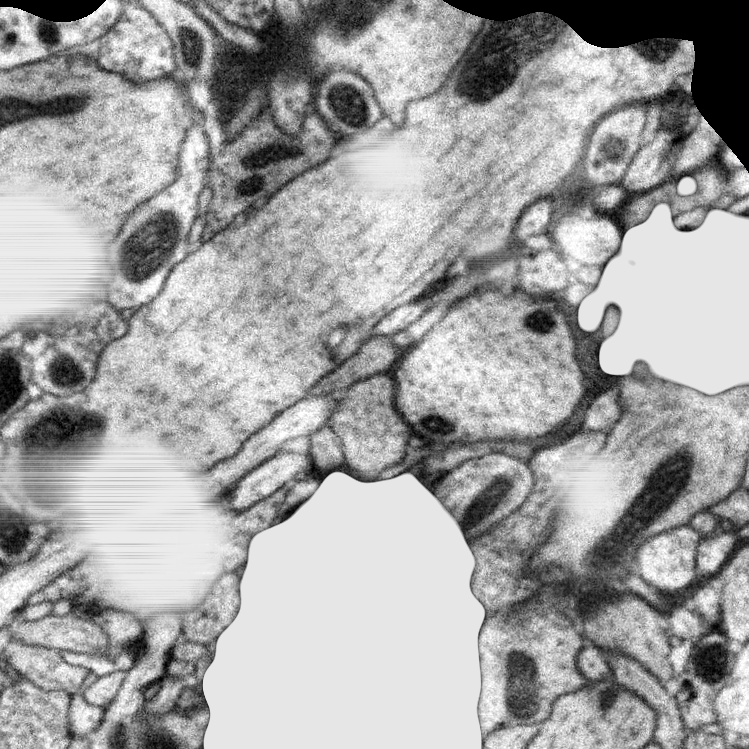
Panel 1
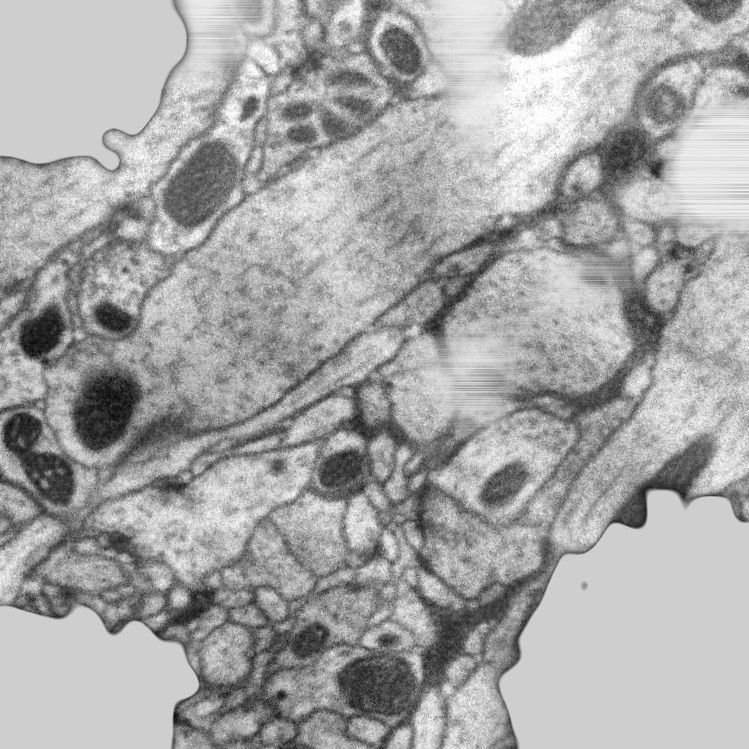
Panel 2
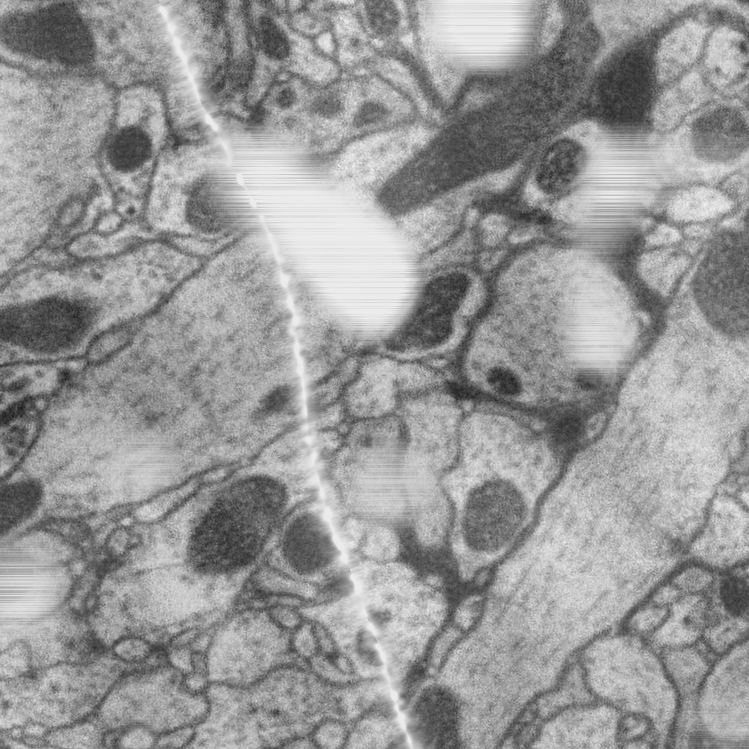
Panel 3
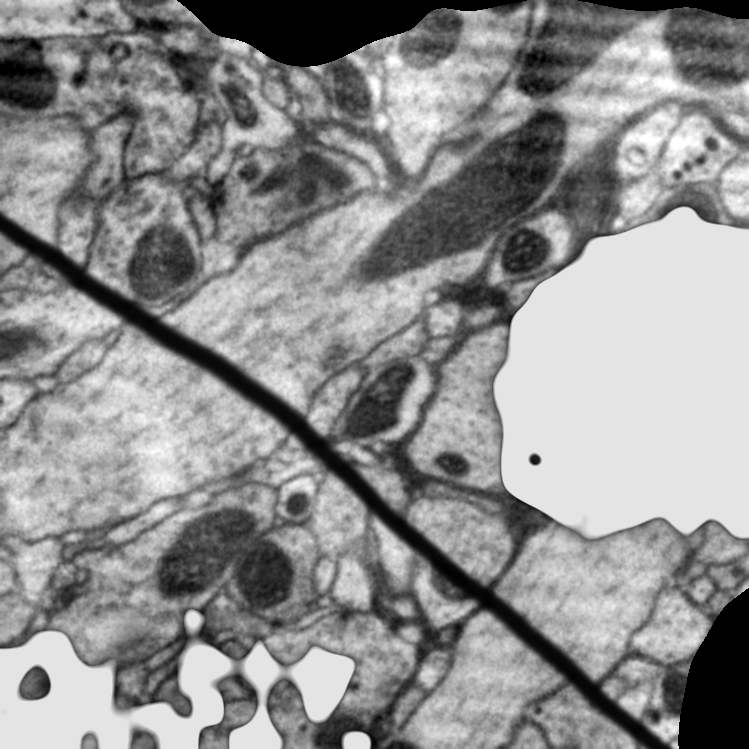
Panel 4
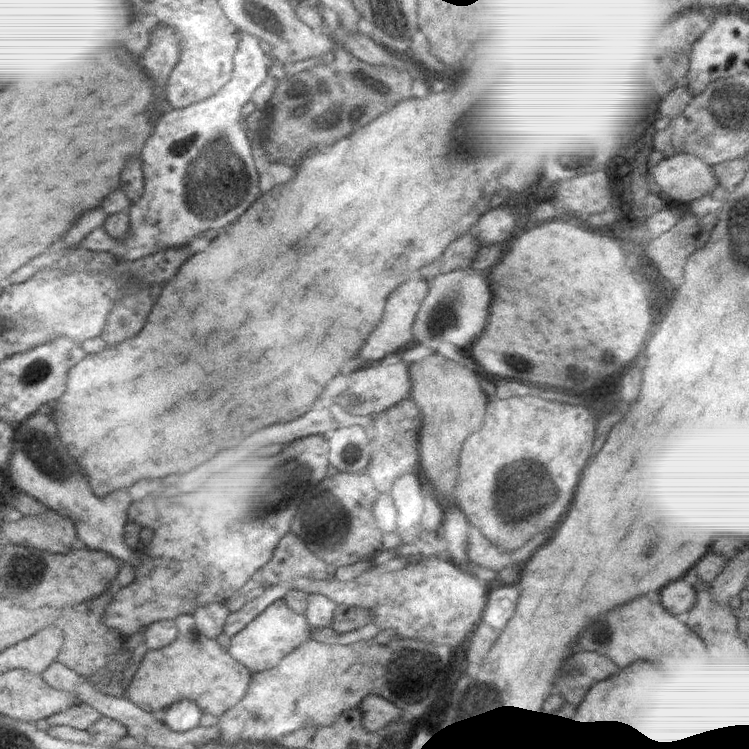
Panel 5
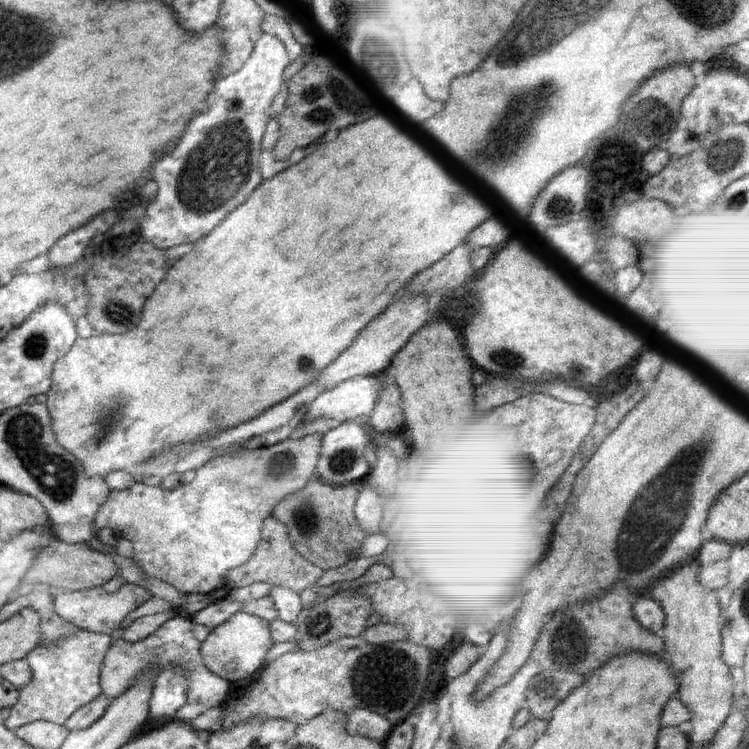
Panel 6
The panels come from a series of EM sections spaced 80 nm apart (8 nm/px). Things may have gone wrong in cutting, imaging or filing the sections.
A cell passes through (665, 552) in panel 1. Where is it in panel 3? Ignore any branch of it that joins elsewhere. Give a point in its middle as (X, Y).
(732, 538)

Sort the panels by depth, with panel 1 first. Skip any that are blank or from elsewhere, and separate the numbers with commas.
1, 2, 6, 5, 4, 3

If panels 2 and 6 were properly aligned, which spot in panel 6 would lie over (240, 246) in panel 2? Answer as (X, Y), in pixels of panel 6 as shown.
(250, 234)

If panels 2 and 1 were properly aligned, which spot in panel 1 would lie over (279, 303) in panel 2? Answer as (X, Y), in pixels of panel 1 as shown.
(233, 358)

